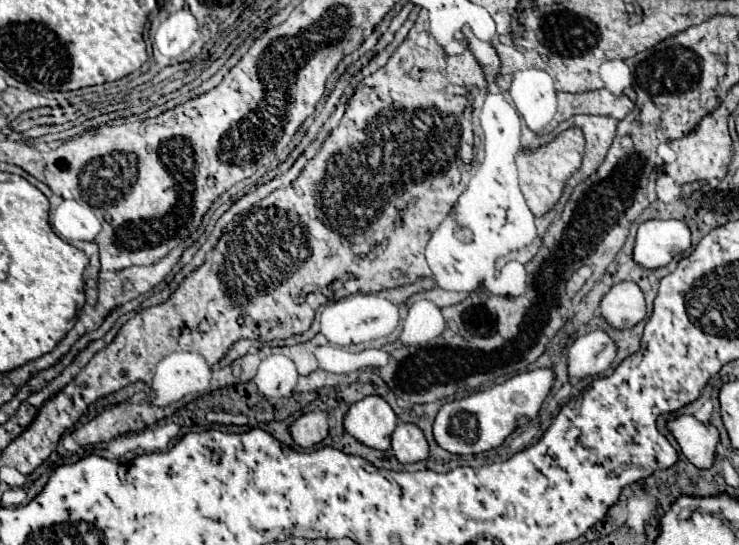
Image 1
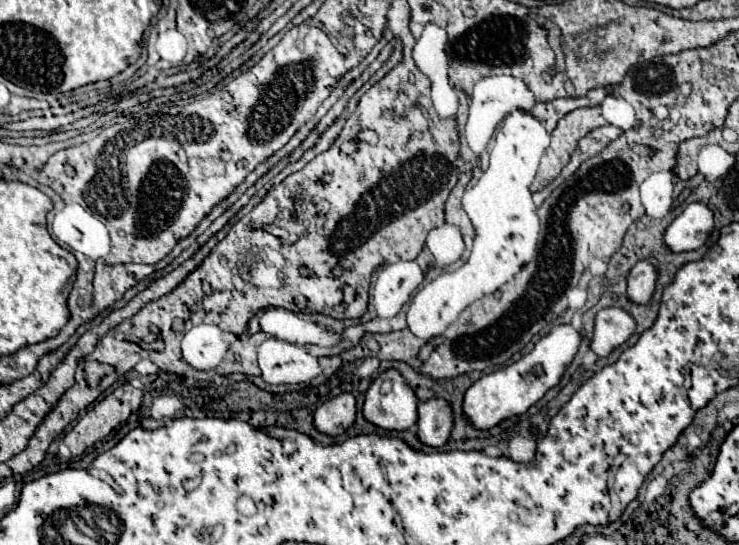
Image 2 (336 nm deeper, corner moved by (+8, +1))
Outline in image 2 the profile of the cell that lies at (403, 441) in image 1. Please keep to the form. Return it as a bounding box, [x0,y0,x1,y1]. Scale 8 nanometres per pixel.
[418,399,454,447]

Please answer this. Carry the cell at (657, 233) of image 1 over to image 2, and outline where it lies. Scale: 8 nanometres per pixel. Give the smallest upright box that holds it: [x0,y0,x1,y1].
[664,203,714,251]

